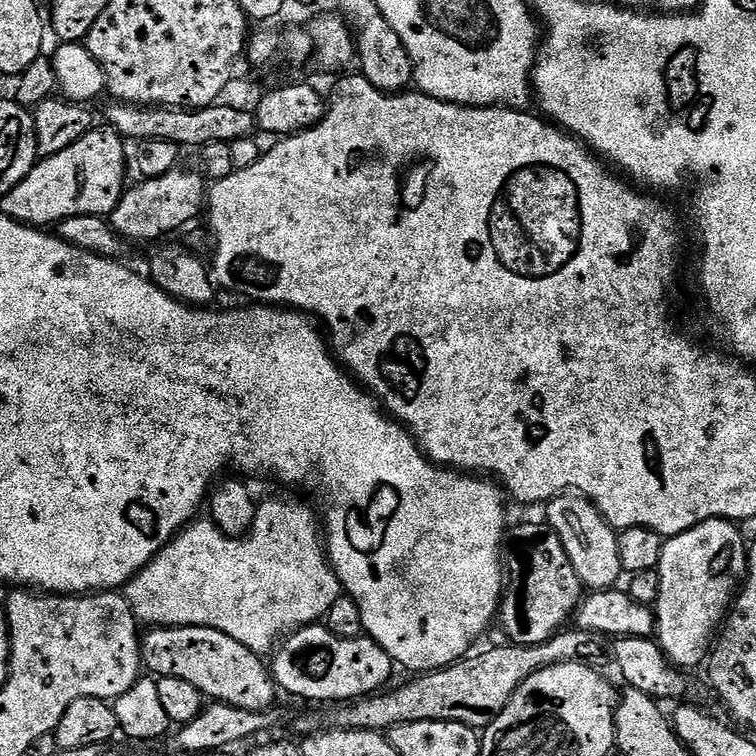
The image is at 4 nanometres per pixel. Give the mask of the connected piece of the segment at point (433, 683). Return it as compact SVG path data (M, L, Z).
M573 627L572 632L568 631L561 630L541 644L504 642L501 648L492 648L489 652L477 651L467 658L457 660L449 668L438 668L434 672L417 675L409 684L394 692L384 690L347 706L337 707L340 709L329 716L304 716L297 722L296 728L304 738L325 730L384 734L403 723L435 720L464 723L477 730L487 729L488 725L499 718L518 686L522 686L522 682L526 682L530 674L566 662L600 666L607 656L609 659L609 637L601 632L591 632L578 627Z

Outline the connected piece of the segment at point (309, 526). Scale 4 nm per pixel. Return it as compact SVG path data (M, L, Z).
M300 500L261 503L256 509L251 532L241 537L226 535L211 519L199 520L187 525L149 562L147 568L124 585L122 594L130 602L137 621L161 628L222 630L222 634L230 634L230 638L242 642L242 646L268 654L299 628L321 623L334 602L340 600L340 578L332 566L321 521L317 513L316 516L312 513L310 505Z

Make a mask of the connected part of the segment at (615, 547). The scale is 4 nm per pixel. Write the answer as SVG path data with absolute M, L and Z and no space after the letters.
M576 494L564 508L564 529L558 535L564 544L567 563L572 565L576 576L588 590L608 590L622 577L624 567L620 557L620 538L617 529L605 520L599 508L591 500Z

